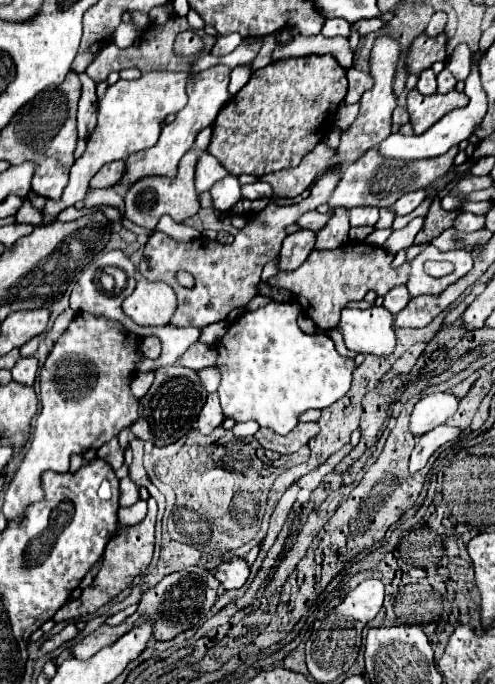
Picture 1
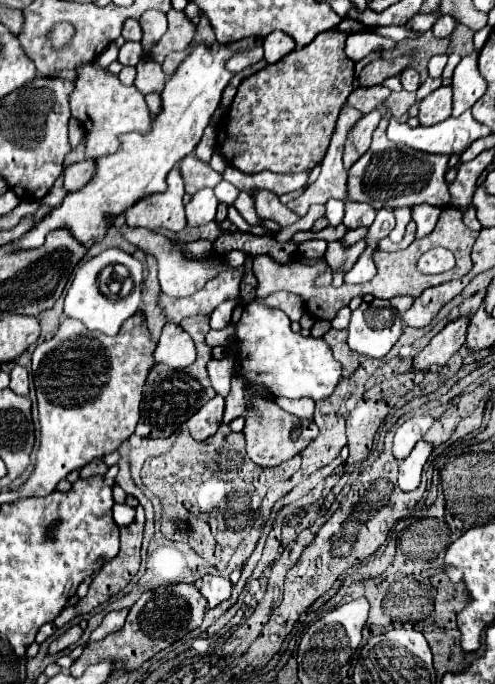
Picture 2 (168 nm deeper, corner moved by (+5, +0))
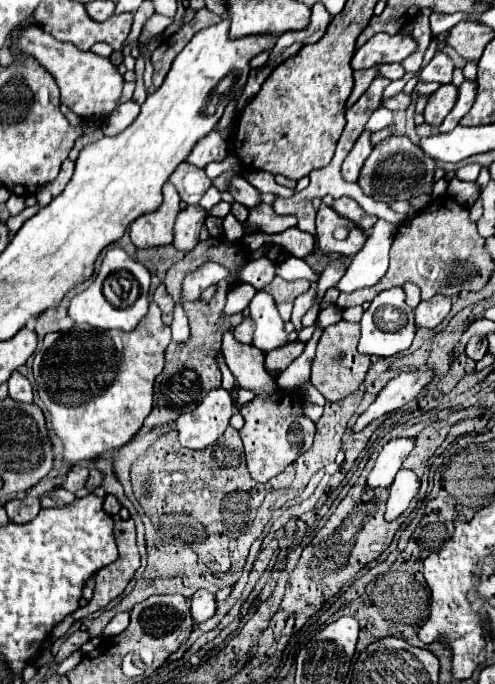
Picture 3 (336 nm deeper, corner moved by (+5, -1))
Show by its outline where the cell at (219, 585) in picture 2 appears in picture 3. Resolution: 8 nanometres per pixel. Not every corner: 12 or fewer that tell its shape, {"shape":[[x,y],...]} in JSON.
{"shape":[[197,590],[191,602],[195,624],[217,612],[215,594]]}

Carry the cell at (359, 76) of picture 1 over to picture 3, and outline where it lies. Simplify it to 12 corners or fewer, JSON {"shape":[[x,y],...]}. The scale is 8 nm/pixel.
{"shape":[[403,92],[383,100],[389,110],[405,110],[411,98]]}

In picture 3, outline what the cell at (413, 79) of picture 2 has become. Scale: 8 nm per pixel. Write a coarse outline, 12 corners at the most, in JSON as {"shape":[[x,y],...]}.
{"shape":[[401,64],[379,66],[379,74],[389,80],[403,78]]}

